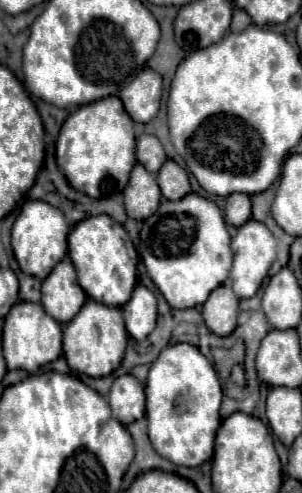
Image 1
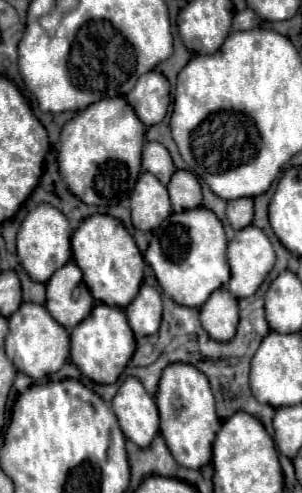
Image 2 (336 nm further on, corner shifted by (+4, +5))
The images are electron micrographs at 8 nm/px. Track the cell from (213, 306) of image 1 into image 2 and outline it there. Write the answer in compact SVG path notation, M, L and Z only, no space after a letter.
M219 287L201 307L201 325L215 341L229 341L235 335L239 309L237 299L225 289Z

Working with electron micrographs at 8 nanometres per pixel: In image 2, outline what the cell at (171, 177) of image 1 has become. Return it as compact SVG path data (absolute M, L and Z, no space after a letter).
M177 169L167 185L173 211L195 209L201 205L201 185L197 177L185 169Z

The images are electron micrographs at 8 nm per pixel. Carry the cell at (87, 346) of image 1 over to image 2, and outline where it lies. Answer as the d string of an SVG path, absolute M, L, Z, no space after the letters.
M97 303L91 309L87 321L81 321L71 331L71 361L79 367L79 371L95 383L115 383L127 361L135 351L135 339L121 307L109 307Z

